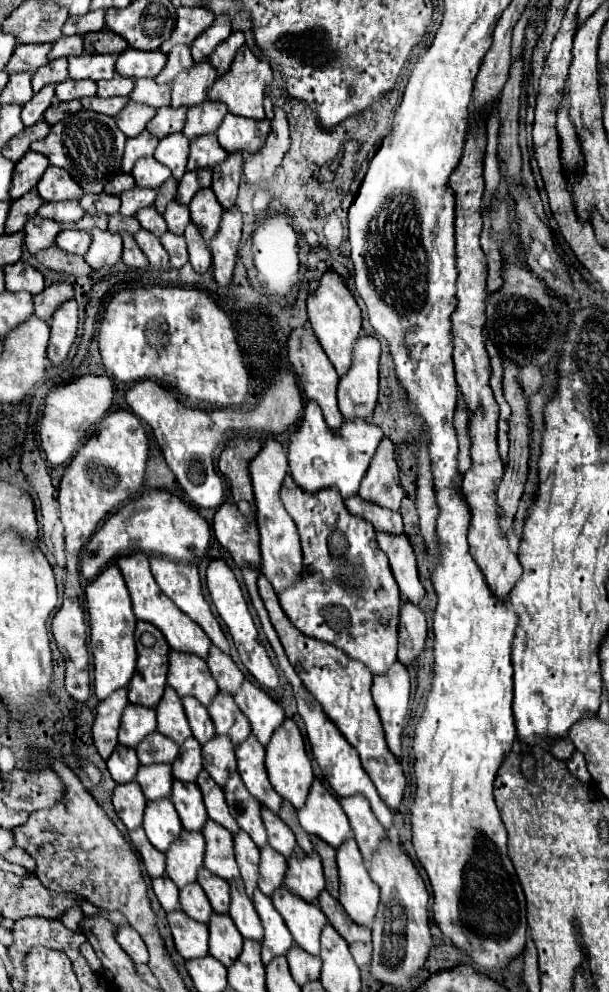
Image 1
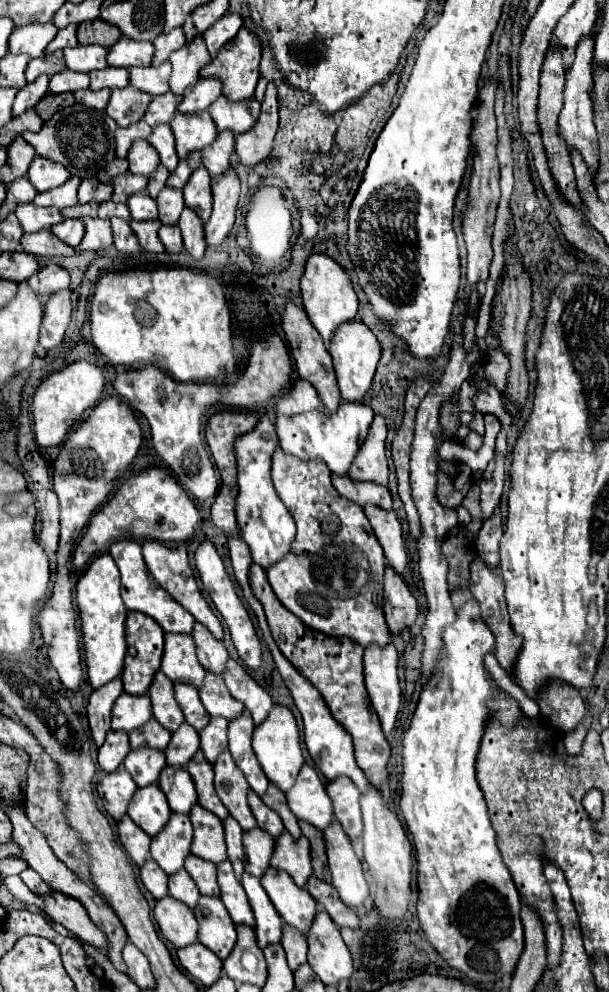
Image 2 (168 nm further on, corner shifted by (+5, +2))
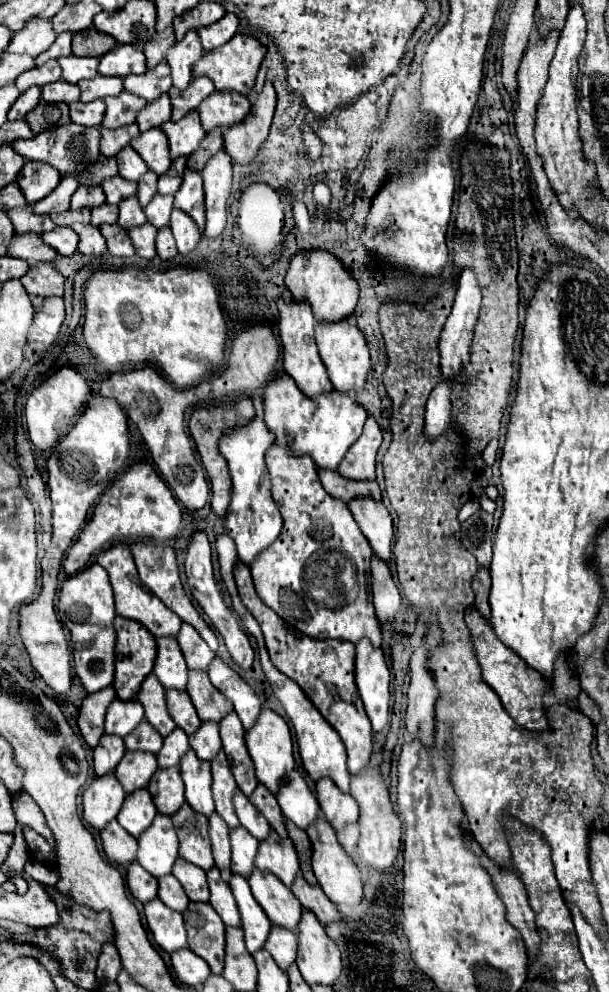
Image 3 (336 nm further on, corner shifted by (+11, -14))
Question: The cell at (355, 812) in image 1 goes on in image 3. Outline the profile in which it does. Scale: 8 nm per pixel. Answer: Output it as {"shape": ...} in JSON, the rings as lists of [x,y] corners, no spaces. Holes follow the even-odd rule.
{"shape":[[[317,780],[315,792],[325,818],[335,830],[341,830],[345,824],[357,822],[359,806],[355,804],[355,798],[351,794],[339,792],[339,788],[331,784],[331,780]]]}

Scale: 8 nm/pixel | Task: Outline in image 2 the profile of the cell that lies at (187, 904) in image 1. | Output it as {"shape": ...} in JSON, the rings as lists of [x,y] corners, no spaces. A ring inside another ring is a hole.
{"shape":[[[181,870],[173,876],[169,876],[169,894],[175,900],[187,904],[189,908],[195,908],[197,900],[201,898],[201,894],[199,894],[193,878],[187,874],[187,870]]]}

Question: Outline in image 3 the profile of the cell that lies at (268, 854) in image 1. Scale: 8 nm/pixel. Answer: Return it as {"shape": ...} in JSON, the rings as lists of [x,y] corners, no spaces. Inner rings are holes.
{"shape":[[[243,826],[233,828],[231,830],[231,852],[233,852],[231,870],[243,878],[249,878],[251,870],[255,868],[253,860],[257,856],[257,848],[259,848],[259,840],[255,840],[255,836],[251,836]]]}

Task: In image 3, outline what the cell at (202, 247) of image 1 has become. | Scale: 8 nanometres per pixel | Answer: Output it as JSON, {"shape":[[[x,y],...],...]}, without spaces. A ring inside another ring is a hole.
{"shape":[[[177,208],[171,214],[171,230],[173,230],[173,236],[177,240],[177,250],[181,254],[191,252],[201,238],[201,234],[195,228],[195,222],[191,220],[191,216],[187,216],[185,212],[179,212]]]}

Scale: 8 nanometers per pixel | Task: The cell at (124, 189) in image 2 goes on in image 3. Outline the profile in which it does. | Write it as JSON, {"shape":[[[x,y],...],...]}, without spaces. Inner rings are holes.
{"shape":[[[119,174],[113,176],[111,180],[103,180],[103,186],[105,190],[105,196],[107,196],[107,204],[119,204],[123,198],[129,198],[129,196],[135,196],[137,192],[137,182],[131,182],[131,180],[123,180]]]}

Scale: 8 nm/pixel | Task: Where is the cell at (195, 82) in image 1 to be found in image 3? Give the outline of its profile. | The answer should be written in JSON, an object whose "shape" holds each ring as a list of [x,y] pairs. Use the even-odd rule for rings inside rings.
{"shape":[[[187,32],[183,40],[177,40],[169,50],[167,50],[167,62],[171,66],[171,76],[173,76],[173,86],[179,90],[185,90],[193,78],[191,68],[193,64],[203,56],[201,40],[197,32]]]}

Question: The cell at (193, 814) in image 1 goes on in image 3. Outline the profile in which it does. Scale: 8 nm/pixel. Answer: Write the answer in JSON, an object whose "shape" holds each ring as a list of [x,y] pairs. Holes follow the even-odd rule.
{"shape":[[[159,768],[155,776],[151,776],[151,784],[147,784],[147,790],[153,796],[153,802],[161,814],[175,814],[181,804],[185,802],[183,796],[183,780],[179,774],[179,768]]]}

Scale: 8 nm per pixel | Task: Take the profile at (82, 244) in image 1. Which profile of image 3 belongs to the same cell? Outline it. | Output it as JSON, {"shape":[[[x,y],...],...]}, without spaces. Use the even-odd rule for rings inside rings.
{"shape":[[[57,226],[51,232],[43,232],[43,242],[49,244],[53,250],[57,250],[61,256],[71,256],[77,250],[77,236],[71,228]]]}

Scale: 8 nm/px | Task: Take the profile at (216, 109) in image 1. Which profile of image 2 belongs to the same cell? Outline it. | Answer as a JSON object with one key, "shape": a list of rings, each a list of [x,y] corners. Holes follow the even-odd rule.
{"shape":[[[201,78],[193,88],[187,88],[177,110],[181,114],[201,114],[221,96],[221,80]]]}

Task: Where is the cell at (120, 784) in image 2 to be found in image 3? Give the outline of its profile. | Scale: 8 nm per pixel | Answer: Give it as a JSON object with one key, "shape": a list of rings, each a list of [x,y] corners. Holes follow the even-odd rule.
{"shape":[[[113,772],[95,778],[93,784],[83,792],[83,818],[95,828],[103,828],[119,814],[123,800],[125,790]]]}

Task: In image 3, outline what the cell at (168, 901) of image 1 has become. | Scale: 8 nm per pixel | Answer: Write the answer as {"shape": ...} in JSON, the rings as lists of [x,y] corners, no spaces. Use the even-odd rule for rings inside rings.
{"shape":[[[139,862],[129,864],[129,868],[127,868],[127,884],[129,884],[131,894],[143,904],[157,896],[157,880],[155,880],[155,876],[151,876]]]}

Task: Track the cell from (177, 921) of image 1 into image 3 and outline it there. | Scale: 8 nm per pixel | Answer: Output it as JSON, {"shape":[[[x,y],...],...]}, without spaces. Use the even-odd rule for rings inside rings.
{"shape":[[[159,898],[145,904],[145,918],[155,942],[165,952],[175,952],[187,946],[187,934],[181,912],[167,908]]]}

